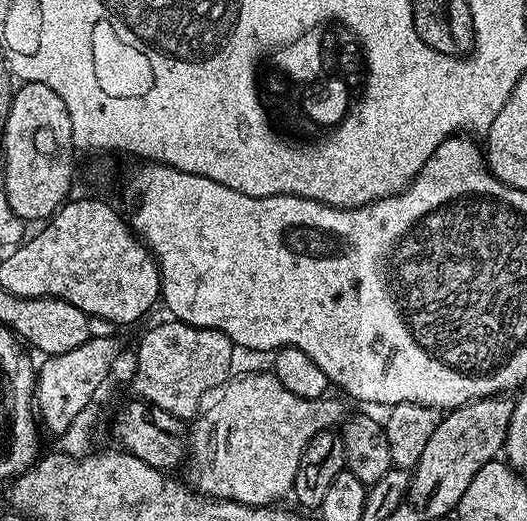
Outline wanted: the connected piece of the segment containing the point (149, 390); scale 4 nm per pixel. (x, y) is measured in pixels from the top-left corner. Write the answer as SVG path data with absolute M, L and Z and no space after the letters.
M166 321L149 327L140 336L135 350L137 370L131 377L129 389L136 399L159 406L175 418L191 420L200 413L203 397L227 381L232 373L231 357L237 350L225 332Z

